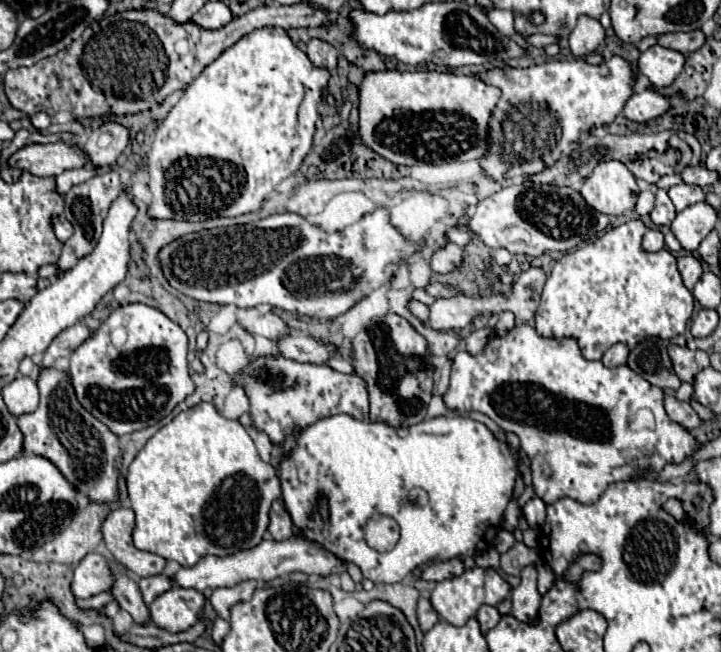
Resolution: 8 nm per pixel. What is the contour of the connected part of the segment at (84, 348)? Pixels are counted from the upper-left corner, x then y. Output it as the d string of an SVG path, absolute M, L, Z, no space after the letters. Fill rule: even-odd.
M127 304L111 312L111 316L71 354L71 382L79 402L101 420L113 434L131 434L157 424L173 412L173 408L195 392L195 384L187 364L189 340L179 324L169 320L161 310L145 304Z

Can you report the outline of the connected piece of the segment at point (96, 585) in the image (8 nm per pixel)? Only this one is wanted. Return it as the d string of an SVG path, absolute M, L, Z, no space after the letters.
M91 552L77 564L71 590L75 598L91 598L111 590L113 582L115 578L111 572L111 562L105 556Z

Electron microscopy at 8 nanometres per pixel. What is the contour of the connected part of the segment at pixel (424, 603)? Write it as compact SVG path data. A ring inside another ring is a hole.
M419 598L419 602L417 602L417 620L419 620L419 626L423 632L431 630L435 626L435 622L439 620L437 612L433 610L433 606L427 598Z

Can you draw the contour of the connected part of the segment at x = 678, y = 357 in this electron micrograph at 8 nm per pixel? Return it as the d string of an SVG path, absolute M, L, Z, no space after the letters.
M673 346L669 350L671 358L673 358L673 368L677 372L677 376L683 382L695 382L695 376L699 374L699 366L695 362L695 354L689 348L681 348L681 346Z

